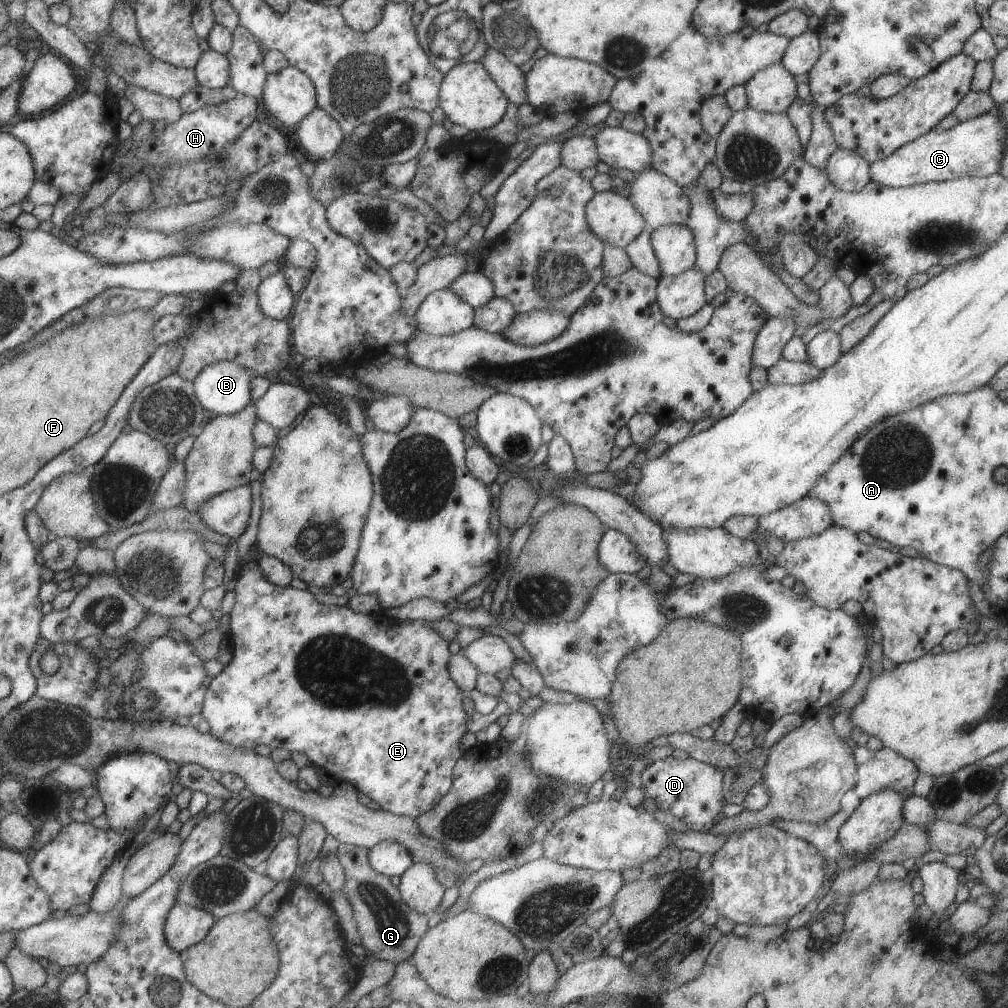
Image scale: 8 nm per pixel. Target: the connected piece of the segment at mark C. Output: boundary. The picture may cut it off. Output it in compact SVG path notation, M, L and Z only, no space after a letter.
M993 106L985 114L958 122L950 129L931 129L905 143L884 159L869 165L870 180L884 187L910 187L926 182L943 182L963 177L984 177L998 172L1006 127Z

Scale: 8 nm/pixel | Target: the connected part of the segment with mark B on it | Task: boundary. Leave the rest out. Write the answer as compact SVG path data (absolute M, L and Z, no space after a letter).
M229 361L210 362L192 380L195 398L216 415L239 412L249 401L250 370Z

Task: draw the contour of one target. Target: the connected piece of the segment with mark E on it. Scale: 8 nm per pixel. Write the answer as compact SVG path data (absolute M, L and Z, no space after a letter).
M254 544L243 554L243 558L233 574L231 591L234 594L234 605L230 610L227 640L231 645L230 662L217 676L214 676L205 691L200 714L209 725L208 733L222 743L244 749L254 749L257 745L265 745L271 750L285 748L305 754L309 764L320 769L334 782L349 782L357 791L363 792L370 800L376 802L381 809L397 816L408 816L416 819L420 814L431 810L431 807L443 798L452 785L452 768L461 756L459 740L467 731L465 729L466 714L461 705L464 692L454 683L447 670L447 661L452 655L448 643L428 622L421 619L414 621L395 621L384 616L382 612L374 614L356 613L347 606L323 605L315 599L315 595L307 591L275 586L269 582L258 565L259 552Z

